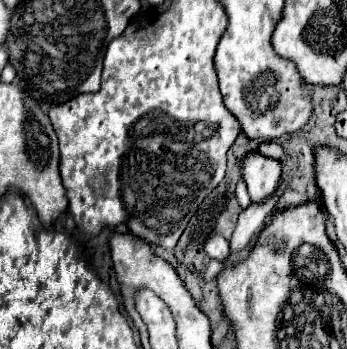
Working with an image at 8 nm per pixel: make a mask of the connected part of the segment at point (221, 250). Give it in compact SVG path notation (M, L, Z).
M212 236L212 238L208 238L208 240L204 242L204 250L206 250L206 254L208 254L210 258L220 260L220 262L224 262L224 260L230 256L230 244L228 244L228 240L222 238L222 236Z

